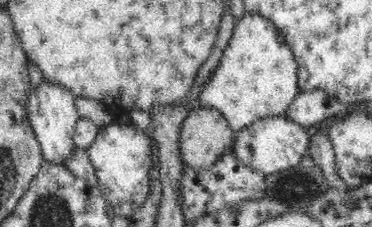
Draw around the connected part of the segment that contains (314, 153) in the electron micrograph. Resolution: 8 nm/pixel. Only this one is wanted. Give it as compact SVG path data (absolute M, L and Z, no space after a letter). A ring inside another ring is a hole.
M312 130L307 153L311 155L313 161L321 168L330 189L339 192L350 191L343 178L337 174L334 149L327 134L324 135Z

